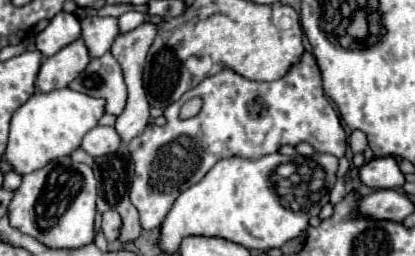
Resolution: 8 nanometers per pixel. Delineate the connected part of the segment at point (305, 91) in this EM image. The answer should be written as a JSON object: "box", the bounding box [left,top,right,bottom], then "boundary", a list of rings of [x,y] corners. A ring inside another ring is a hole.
{"box":[128,50,346,230],"boundary":[[[308,50],[282,78],[272,82],[252,82],[232,74],[232,70],[222,70],[186,92],[180,102],[168,106],[164,118],[164,126],[148,126],[144,134],[128,142],[136,166],[130,202],[138,210],[144,230],[158,228],[178,194],[200,182],[218,160],[232,156],[258,160],[278,152],[284,144],[298,146],[300,142],[308,142],[316,152],[328,152],[336,158],[346,152],[344,128],[324,96],[318,64]],[[192,96],[204,98],[202,110],[194,118],[180,120],[178,112]]]}

